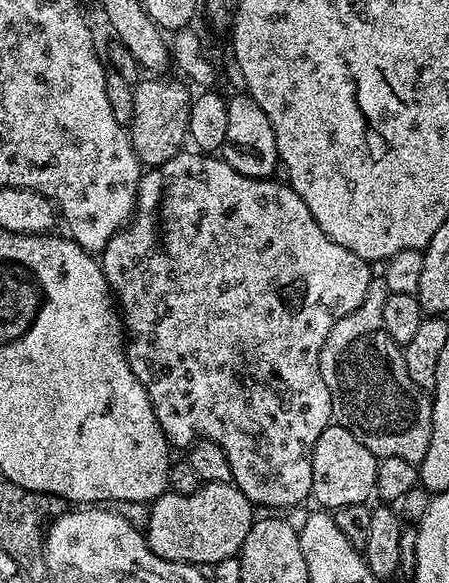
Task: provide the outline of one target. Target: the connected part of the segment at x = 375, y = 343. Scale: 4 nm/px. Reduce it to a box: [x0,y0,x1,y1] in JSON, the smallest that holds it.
[320,276,432,464]

